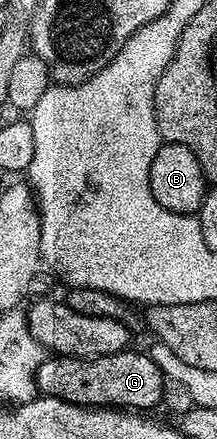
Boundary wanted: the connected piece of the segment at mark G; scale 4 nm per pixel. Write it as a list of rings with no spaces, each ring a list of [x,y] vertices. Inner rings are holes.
[[[131,351],[94,358],[59,356],[44,359],[35,376],[38,391],[45,396],[67,400],[70,404],[110,406],[116,410],[151,410],[147,408],[153,407],[163,396],[163,371],[146,351]]]

